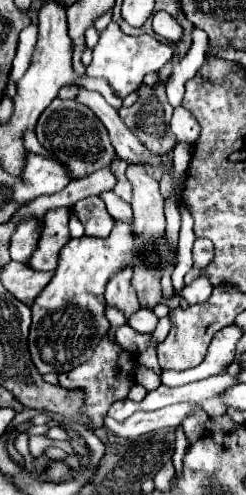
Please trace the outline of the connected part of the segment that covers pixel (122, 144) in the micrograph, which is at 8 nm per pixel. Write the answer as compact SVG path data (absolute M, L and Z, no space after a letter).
M68 84L68 86L76 86L76 102L82 102L84 106L88 106L106 126L112 146L120 158L124 158L128 164L158 164L160 162L160 156L148 152L142 146L142 142L124 126L118 112L104 100L102 94L86 90L80 84Z

